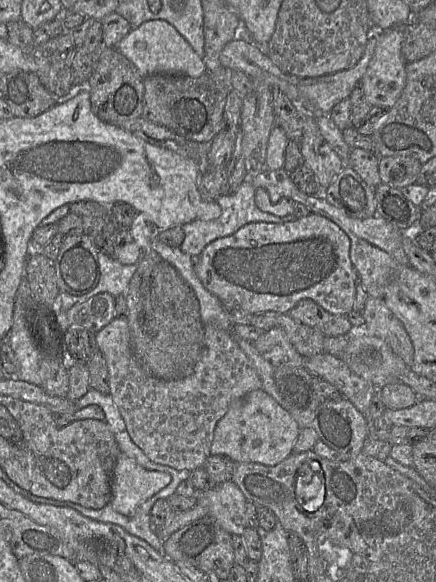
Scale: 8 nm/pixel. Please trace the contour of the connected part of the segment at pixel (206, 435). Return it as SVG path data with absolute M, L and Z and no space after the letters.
M126 316L114 317L96 333L96 342L107 363L110 395L132 441L152 462L176 470L203 467L211 455L216 424L231 402L262 389L258 373L235 341L233 331L213 325L204 327L204 348L193 372L174 380L153 377L141 367L132 351Z

